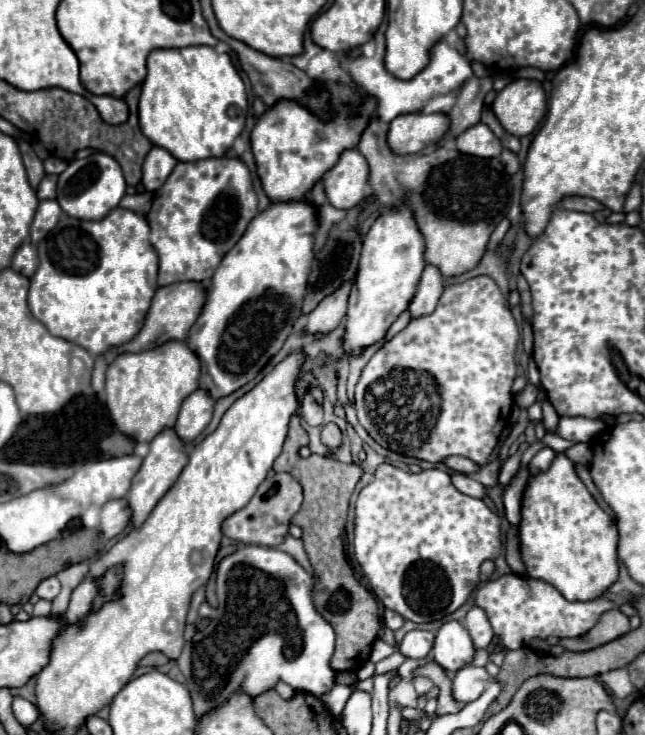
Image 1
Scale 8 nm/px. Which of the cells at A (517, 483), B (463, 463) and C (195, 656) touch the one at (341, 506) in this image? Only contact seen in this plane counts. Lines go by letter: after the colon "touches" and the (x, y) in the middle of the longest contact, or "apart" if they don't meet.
A: apart
B: apart
C: touches (323, 618)

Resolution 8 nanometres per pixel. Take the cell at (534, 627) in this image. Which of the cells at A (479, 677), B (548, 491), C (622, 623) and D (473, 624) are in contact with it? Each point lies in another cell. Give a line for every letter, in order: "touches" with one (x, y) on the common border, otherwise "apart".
A: apart
B: touches (560, 592)
C: touches (589, 629)
D: touches (488, 618)

